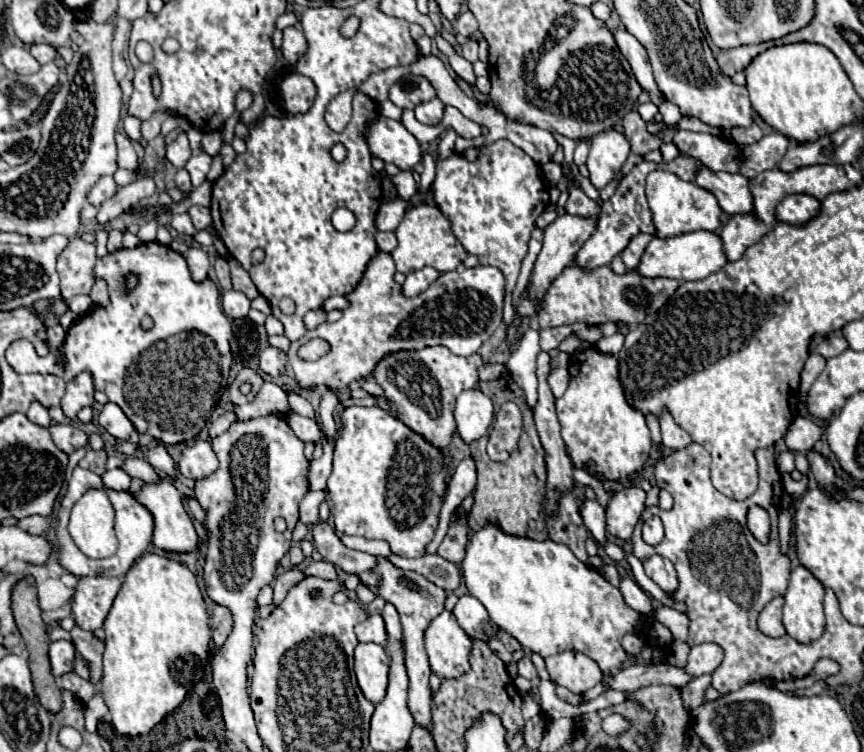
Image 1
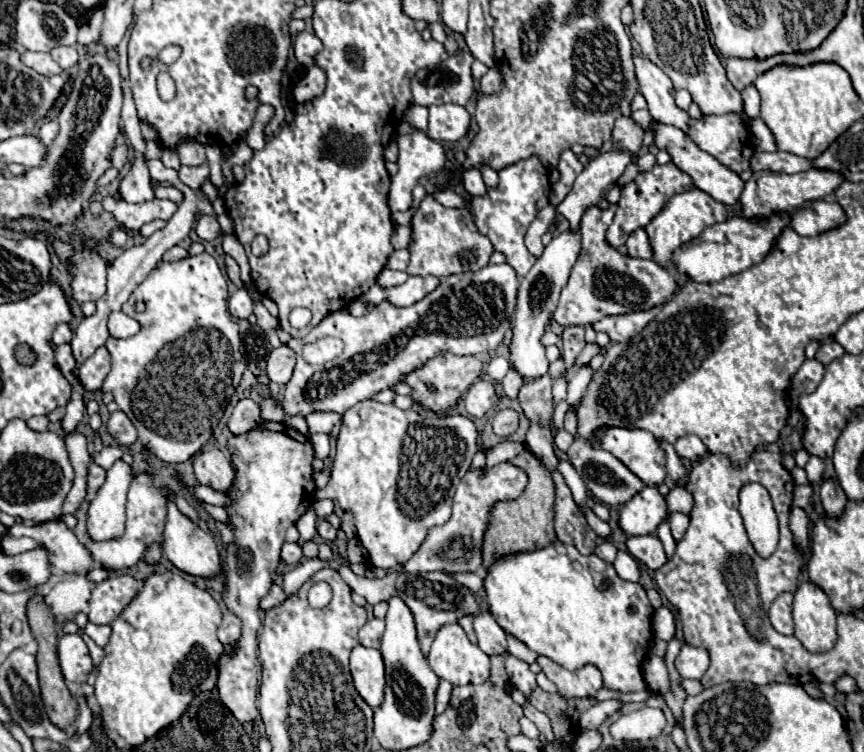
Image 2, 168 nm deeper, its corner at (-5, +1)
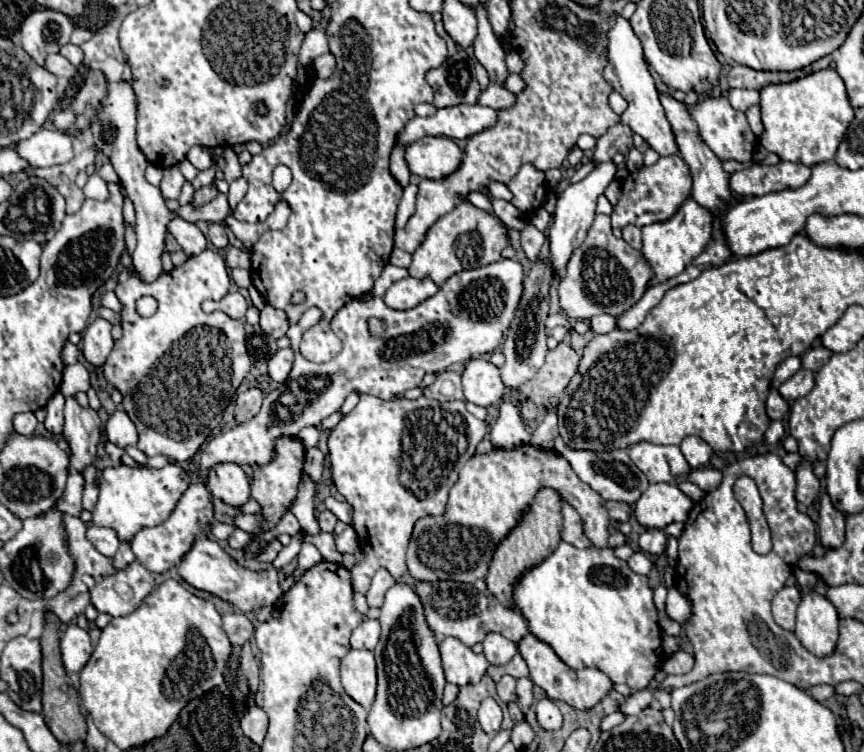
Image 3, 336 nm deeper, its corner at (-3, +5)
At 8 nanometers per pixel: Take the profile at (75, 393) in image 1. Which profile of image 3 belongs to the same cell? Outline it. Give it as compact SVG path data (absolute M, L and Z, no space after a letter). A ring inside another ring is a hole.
M96 317L82 335L82 355L94 367L100 367L112 351L114 341L112 341L110 331L112 331L112 325L106 319Z

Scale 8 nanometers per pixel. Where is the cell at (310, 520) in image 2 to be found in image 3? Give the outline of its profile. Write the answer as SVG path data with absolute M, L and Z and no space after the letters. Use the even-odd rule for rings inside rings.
M300 533L292 537L290 545L284 547L278 557L272 561L272 567L266 571L250 571L242 565L238 565L218 543L210 541L206 535L200 535L194 543L194 547L184 555L184 559L178 565L178 575L192 587L212 593L228 603L232 603L234 607L238 607L242 613L250 613L250 611L258 611L260 607L266 605L274 605L280 597L282 597L282 589L278 583L278 567L288 565L300 551Z

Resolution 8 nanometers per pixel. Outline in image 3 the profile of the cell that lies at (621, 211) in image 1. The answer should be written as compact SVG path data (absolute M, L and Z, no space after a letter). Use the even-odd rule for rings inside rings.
M670 155L670 157L660 157L654 165L650 167L640 167L638 171L632 171L624 183L622 183L622 197L618 199L614 213L612 213L612 227L626 227L626 225L652 225L652 223L662 223L668 221L676 211L682 201L690 197L692 189L692 177L688 165L682 161L680 155Z

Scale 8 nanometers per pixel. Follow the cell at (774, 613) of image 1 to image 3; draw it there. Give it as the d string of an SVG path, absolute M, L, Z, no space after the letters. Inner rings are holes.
M788 585L782 587L772 601L772 613L774 613L774 621L788 631L794 631L796 625L796 609L800 603L800 589L796 585Z

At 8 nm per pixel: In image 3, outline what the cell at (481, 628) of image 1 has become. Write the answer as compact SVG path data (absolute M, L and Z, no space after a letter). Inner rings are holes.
M490 633L484 639L484 657L490 661L490 665L506 665L516 653L518 645L498 633Z

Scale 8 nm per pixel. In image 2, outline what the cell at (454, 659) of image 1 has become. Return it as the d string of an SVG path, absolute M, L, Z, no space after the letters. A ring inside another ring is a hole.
M458 623L444 625L436 633L436 639L434 639L432 649L428 653L428 663L440 679L450 681L452 685L468 685L468 683L478 685L478 683L484 683L488 679L488 671L490 671L490 657L478 645L474 645L468 639L466 631Z

